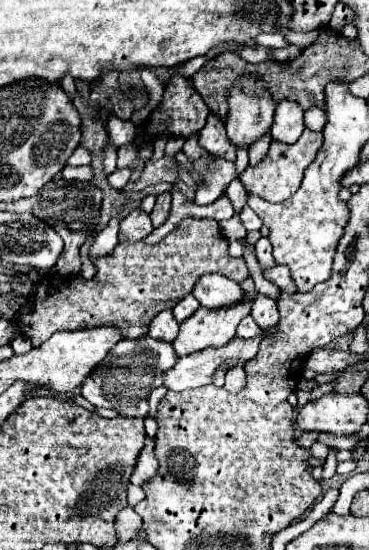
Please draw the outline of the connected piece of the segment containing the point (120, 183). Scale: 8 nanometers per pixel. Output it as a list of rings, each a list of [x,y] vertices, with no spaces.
[[[129,168],[124,169],[116,169],[109,177],[108,182],[109,184],[116,188],[122,189],[129,181],[132,174],[132,170]]]

